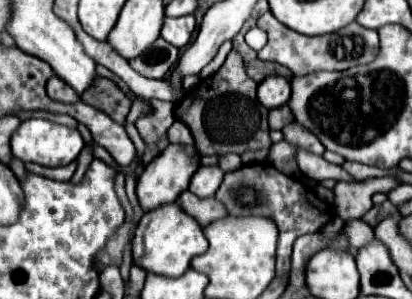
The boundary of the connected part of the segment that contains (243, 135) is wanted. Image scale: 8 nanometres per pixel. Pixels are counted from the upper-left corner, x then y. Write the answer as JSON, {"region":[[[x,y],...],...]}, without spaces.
{"region":[[[233,49],[215,75],[201,79],[193,89],[185,91],[183,99],[175,103],[173,115],[189,127],[199,155],[243,153],[271,147],[267,109],[257,101],[255,89],[257,83],[245,73],[243,57]]]}

